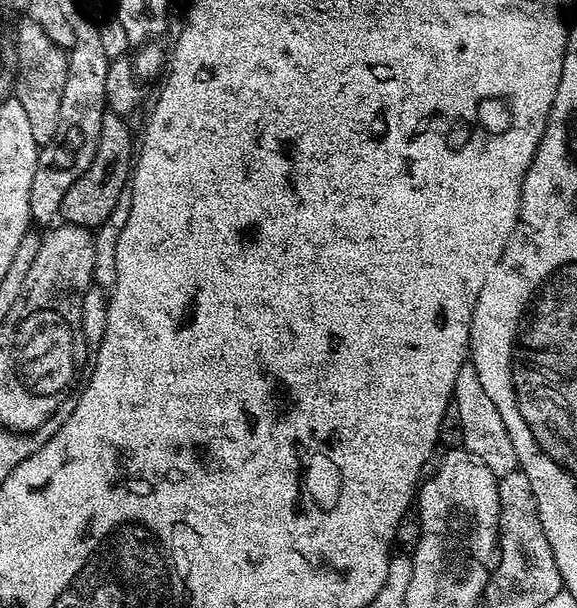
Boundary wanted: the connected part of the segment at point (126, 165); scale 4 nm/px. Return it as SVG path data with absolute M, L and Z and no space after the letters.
M108 114L101 122L101 138L97 138L97 154L93 154L93 162L89 162L89 170L69 186L65 194L65 202L61 202L60 217L66 223L76 224L92 230L99 228L105 218L109 218L113 206L117 206L117 198L128 191L133 171L133 161L137 155L137 140L131 137L131 128L124 117Z

